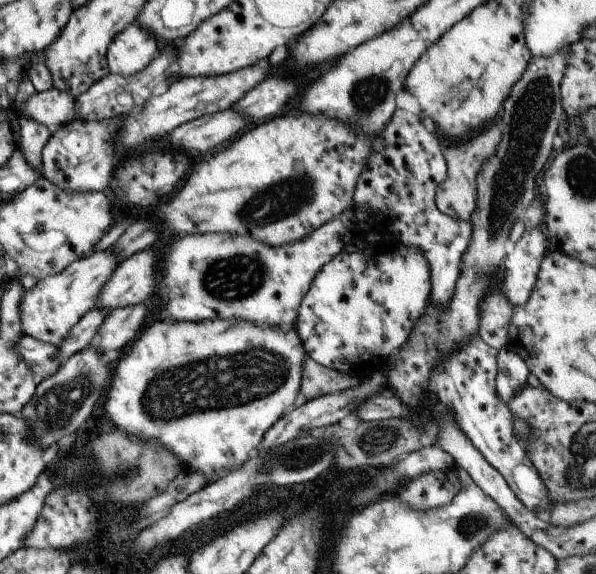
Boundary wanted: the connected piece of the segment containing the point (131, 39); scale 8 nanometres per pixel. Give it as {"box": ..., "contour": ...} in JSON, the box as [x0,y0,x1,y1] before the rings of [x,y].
{"box":[106,23,159,77],"contour":[[[137,23],[115,35],[106,57],[111,74],[131,77],[143,71],[159,53],[154,34]]]}

